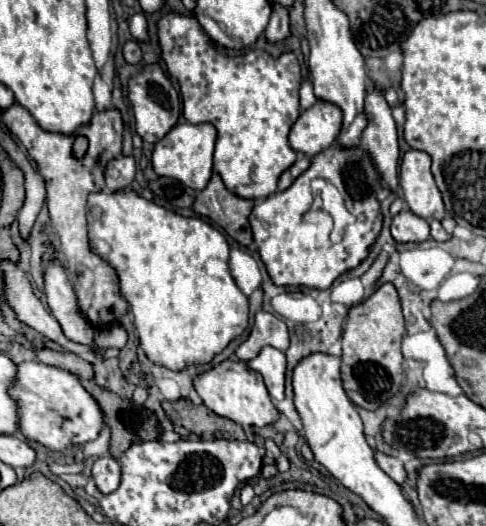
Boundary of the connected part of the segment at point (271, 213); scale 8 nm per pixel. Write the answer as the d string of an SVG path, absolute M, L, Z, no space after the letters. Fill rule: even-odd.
M333 144L315 154L311 158L311 166L299 178L295 178L295 182L287 190L259 200L255 204L255 212L251 212L249 216L249 222L253 230L253 240L259 248L259 256L271 280L277 286L307 286L327 290L341 274L357 268L369 256L369 250L381 232L383 212L377 200L381 186L383 184L373 164L373 158L363 146L341 148ZM317 176L329 178L329 182L339 188L345 198L347 210L357 218L353 226L345 228L341 242L331 242L329 234L303 234L301 222L313 202L311 180Z

